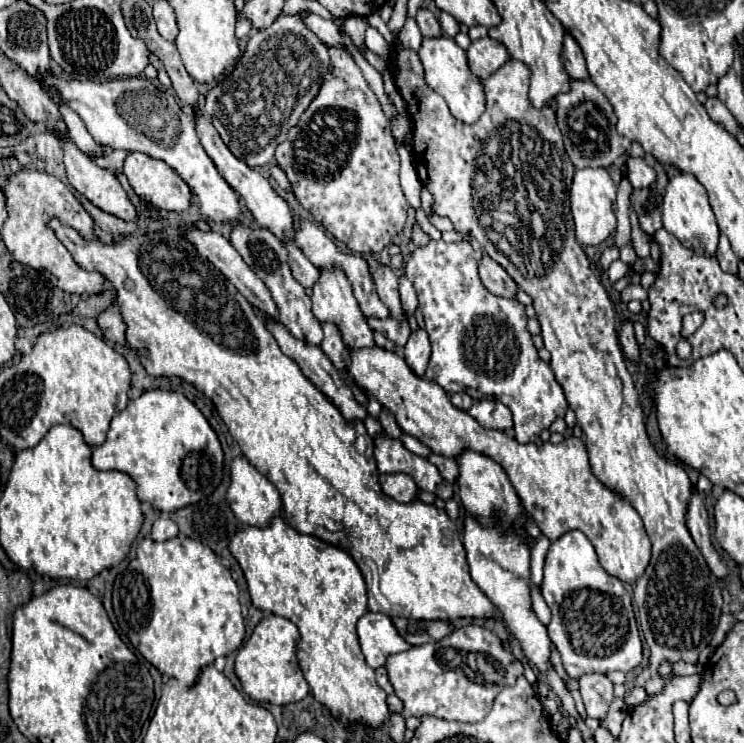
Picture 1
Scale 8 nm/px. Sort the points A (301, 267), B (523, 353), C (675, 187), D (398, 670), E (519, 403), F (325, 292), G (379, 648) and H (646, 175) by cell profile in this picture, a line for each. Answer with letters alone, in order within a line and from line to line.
A
B E
C
D
F
G
H

